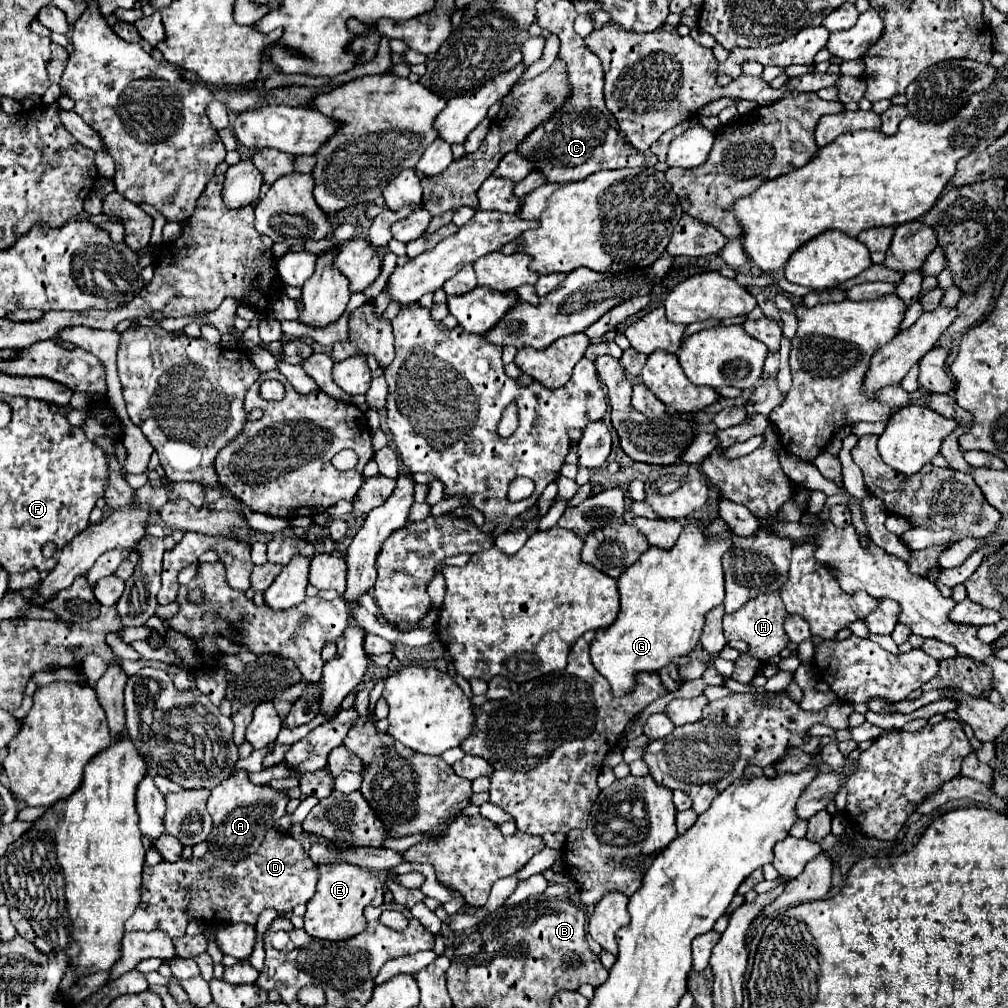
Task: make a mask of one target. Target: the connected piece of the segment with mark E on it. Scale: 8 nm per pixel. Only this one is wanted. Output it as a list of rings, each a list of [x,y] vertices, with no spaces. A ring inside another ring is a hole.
[[[332,862],[332,864],[316,864],[318,884],[316,894],[308,902],[308,910],[304,916],[304,930],[320,940],[338,942],[344,938],[352,938],[366,928],[364,908],[380,906],[384,902],[384,876],[348,862]]]

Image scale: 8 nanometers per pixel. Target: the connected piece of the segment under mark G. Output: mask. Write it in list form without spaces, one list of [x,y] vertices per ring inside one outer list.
[[[690,522],[668,554],[652,546],[624,570],[618,582],[618,618],[612,626],[598,630],[590,642],[592,664],[610,682],[616,698],[636,688],[636,676],[640,672],[658,672],[674,658],[688,656],[696,648],[708,610],[724,602],[720,558],[730,546],[730,540],[708,538],[704,526]]]

